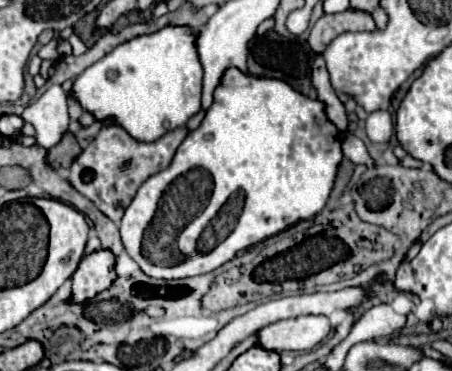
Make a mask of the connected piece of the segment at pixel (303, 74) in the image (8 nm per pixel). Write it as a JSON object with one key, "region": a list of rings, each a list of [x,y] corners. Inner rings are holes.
{"region":[[[268,31],[264,37],[256,37],[252,43],[252,51],[248,57],[248,73],[252,77],[270,77],[270,79],[282,79],[296,91],[308,95],[312,83],[310,83],[310,63],[312,63],[312,51],[304,41],[288,41],[284,37],[278,37],[274,31]]]}

